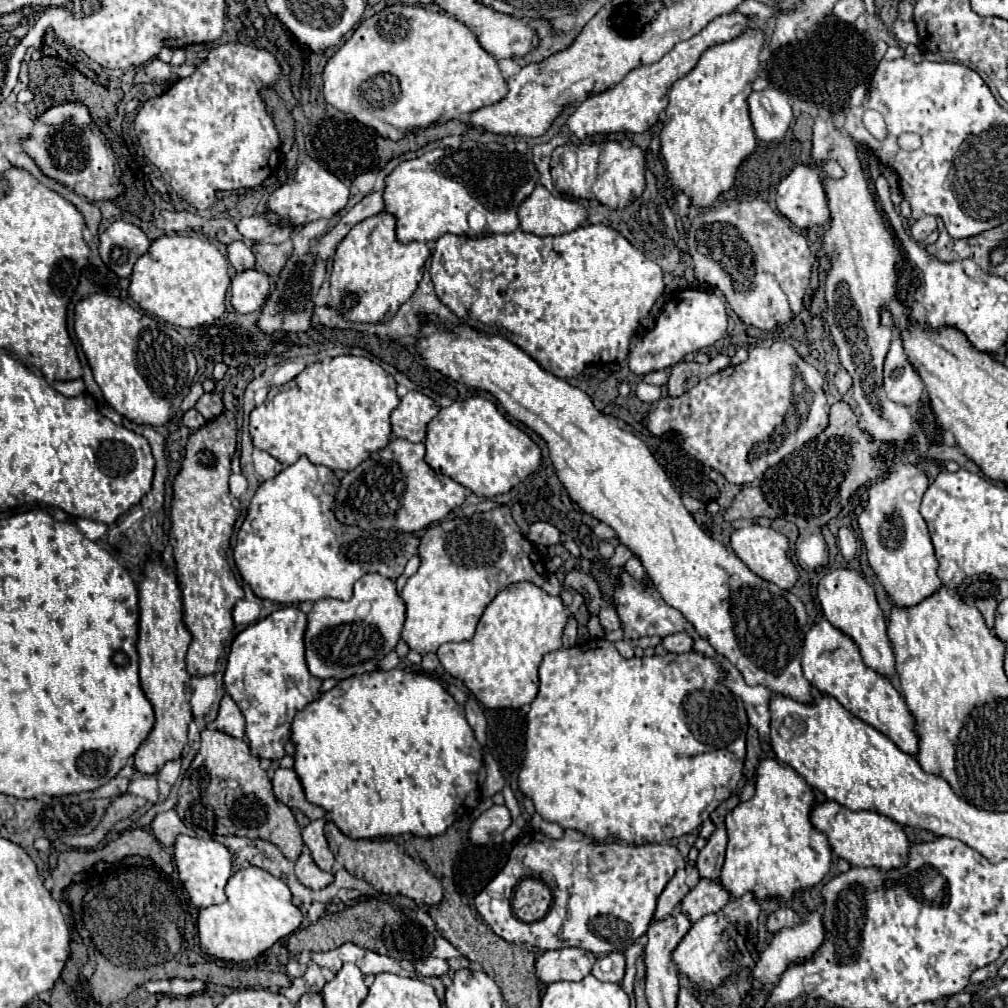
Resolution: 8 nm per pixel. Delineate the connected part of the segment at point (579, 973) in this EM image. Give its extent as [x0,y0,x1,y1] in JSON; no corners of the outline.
[537,948,595,984]

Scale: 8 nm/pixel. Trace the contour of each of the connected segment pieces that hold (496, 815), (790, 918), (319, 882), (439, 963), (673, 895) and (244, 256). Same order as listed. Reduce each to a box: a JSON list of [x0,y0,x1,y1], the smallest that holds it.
[[469,806,511,844],[767,906,801,934],[295,848,333,890],[413,956,449,976],[655,870,689,920],[227,240,255,272]]

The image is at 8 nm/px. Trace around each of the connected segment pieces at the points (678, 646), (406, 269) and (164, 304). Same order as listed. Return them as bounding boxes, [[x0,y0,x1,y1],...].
[[661,632,693,654],[327,212,429,322],[129,234,231,328]]

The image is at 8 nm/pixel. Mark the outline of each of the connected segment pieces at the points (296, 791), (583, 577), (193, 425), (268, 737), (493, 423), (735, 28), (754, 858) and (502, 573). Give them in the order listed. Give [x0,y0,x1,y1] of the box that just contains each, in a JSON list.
[[271,768,325,820],[565,570,601,614],[183,408,207,430],[223,606,321,762],[425,396,539,498],[567,10,753,138],[719,758,831,902],[399,506,547,656]]

